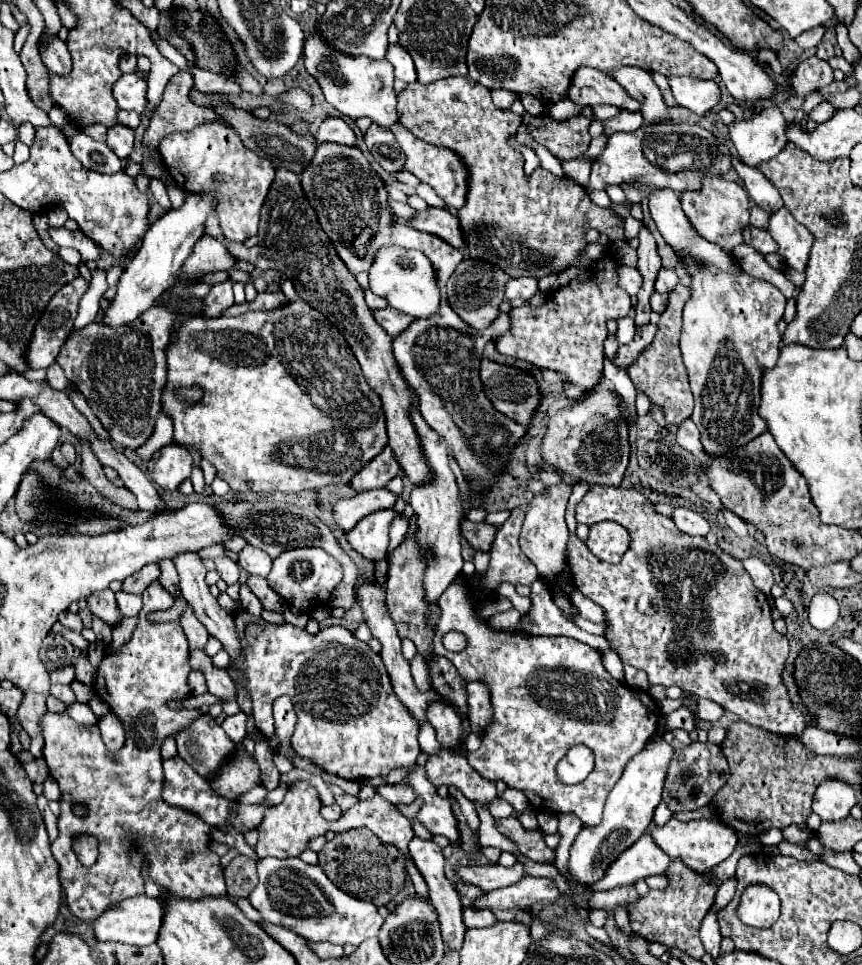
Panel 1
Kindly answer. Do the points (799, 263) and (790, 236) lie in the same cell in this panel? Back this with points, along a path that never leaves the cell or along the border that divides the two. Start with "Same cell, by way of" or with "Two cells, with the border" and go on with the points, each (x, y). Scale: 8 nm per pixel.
Same cell, by way of (796, 262)

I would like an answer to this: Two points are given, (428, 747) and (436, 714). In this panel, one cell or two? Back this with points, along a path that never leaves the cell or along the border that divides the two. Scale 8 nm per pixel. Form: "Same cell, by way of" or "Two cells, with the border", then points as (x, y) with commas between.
Two cells, with the border (426, 720), (428, 720), (432, 724), (432, 727), (434, 727), (438, 741), (441, 743), (441, 746)

